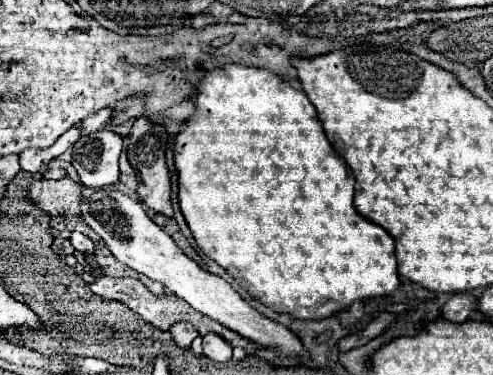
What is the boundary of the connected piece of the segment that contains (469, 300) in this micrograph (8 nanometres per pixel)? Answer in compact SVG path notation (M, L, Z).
M472 292L468 294L454 294L442 308L442 318L448 320L448 322L454 322L454 324L460 324L460 322L466 322L470 312L474 310L474 304L476 304L476 296Z

